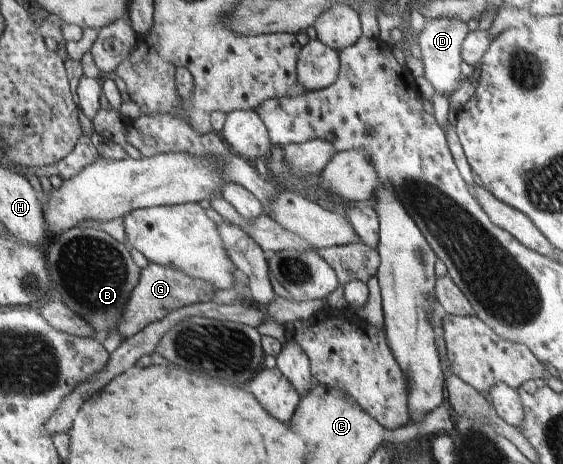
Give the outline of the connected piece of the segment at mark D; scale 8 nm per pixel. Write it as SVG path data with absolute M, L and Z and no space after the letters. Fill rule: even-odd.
M440 17L427 20L420 33L421 62L423 65L423 78L431 84L436 94L447 95L450 100L457 89L457 82L461 75L461 64L464 62L463 44L470 34L469 24L458 19Z

